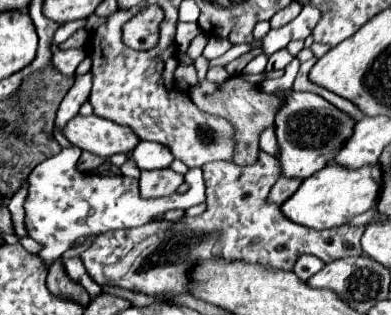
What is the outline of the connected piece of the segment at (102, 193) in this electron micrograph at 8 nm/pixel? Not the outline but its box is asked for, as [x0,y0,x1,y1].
[25,147,205,269]

